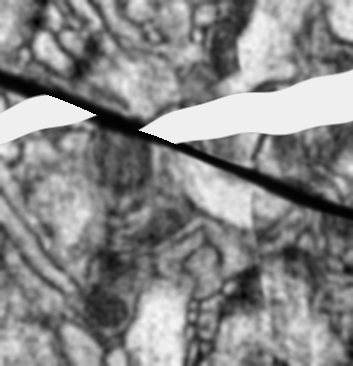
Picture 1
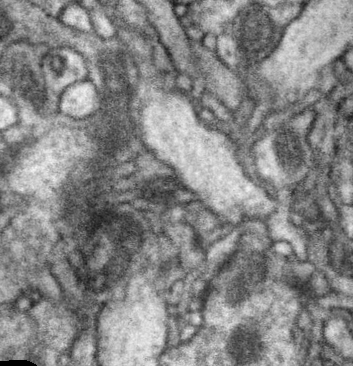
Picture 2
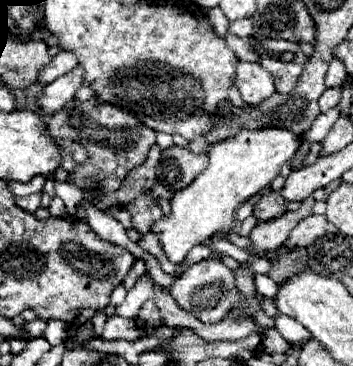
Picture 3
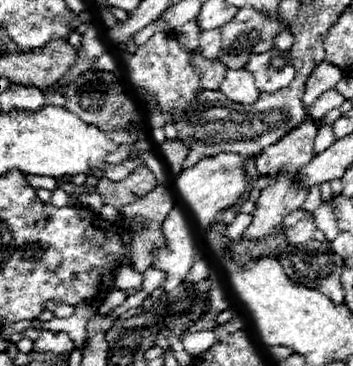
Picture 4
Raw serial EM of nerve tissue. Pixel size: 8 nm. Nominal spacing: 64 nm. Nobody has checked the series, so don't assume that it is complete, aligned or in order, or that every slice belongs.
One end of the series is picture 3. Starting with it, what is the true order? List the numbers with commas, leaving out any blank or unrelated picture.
3, 2, 4, 1

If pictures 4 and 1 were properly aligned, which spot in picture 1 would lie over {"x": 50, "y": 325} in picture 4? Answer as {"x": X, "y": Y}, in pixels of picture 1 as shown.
{"x": 335, "y": 312}

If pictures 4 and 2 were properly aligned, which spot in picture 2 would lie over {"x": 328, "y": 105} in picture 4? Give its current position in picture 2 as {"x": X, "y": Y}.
{"x": 102, "y": 17}

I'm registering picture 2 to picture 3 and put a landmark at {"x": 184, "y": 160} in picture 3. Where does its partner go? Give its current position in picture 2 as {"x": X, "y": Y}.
{"x": 154, "y": 174}

